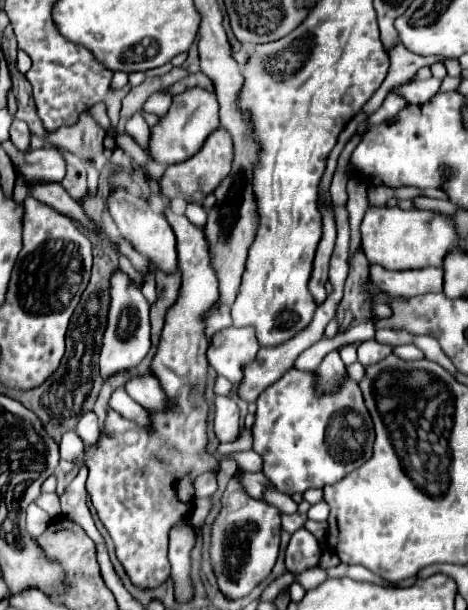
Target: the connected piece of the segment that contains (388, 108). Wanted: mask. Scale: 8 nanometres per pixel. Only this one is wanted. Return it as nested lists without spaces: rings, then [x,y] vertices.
[[[389,93],[383,101],[383,105],[369,117],[367,121],[367,130],[371,129],[374,126],[377,126],[387,119],[393,119],[403,107],[407,107],[407,101],[395,93]]]

